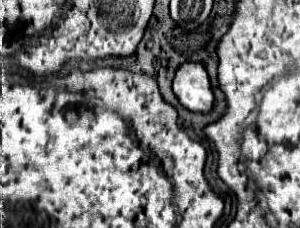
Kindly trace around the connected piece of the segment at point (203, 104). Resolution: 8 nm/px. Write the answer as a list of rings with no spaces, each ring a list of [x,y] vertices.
[[[184,62],[178,66],[172,90],[178,102],[196,112],[208,112],[214,102],[210,80],[206,68],[200,62]]]

